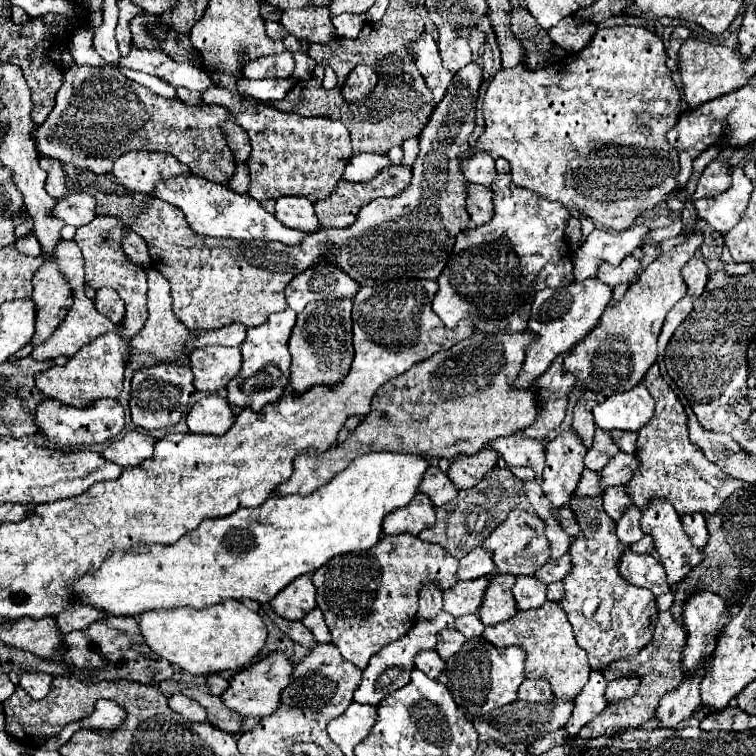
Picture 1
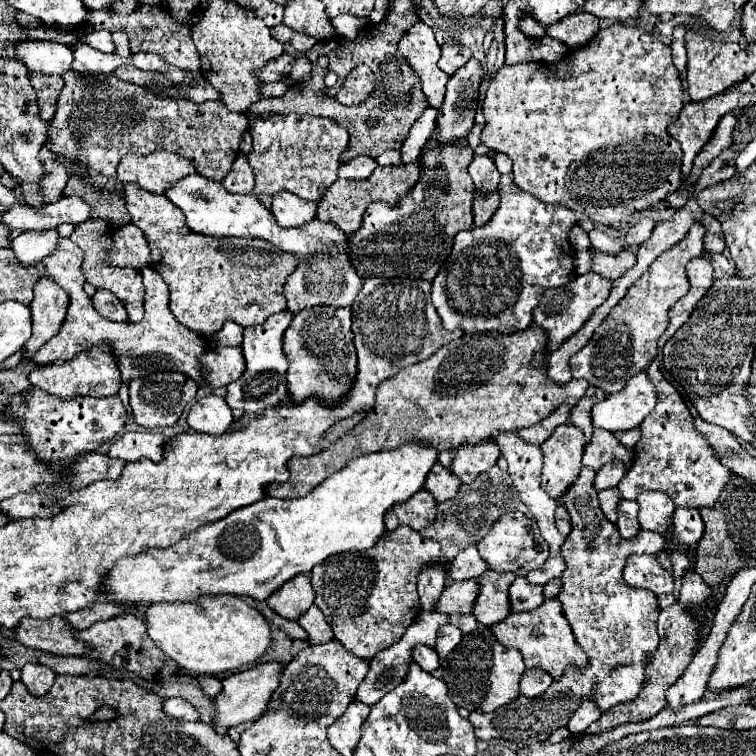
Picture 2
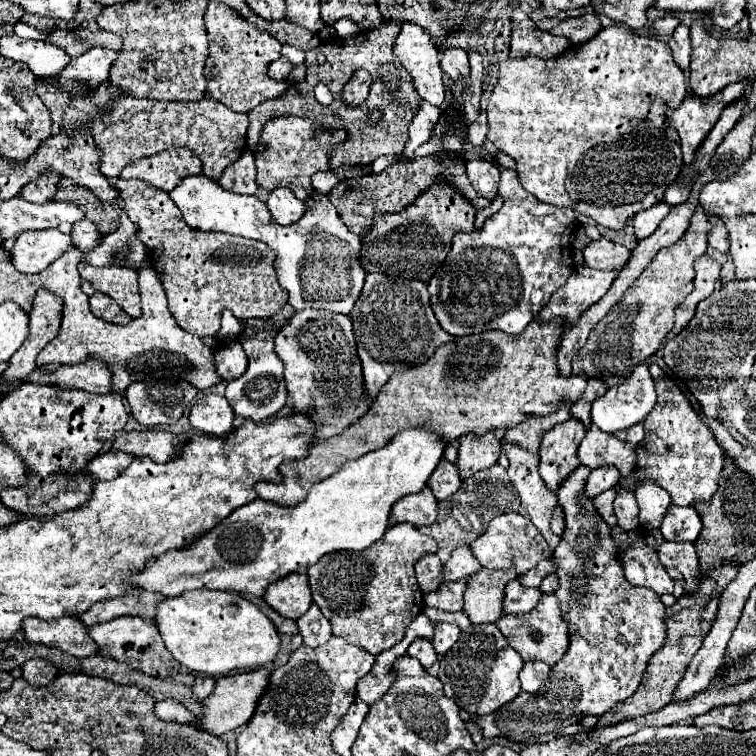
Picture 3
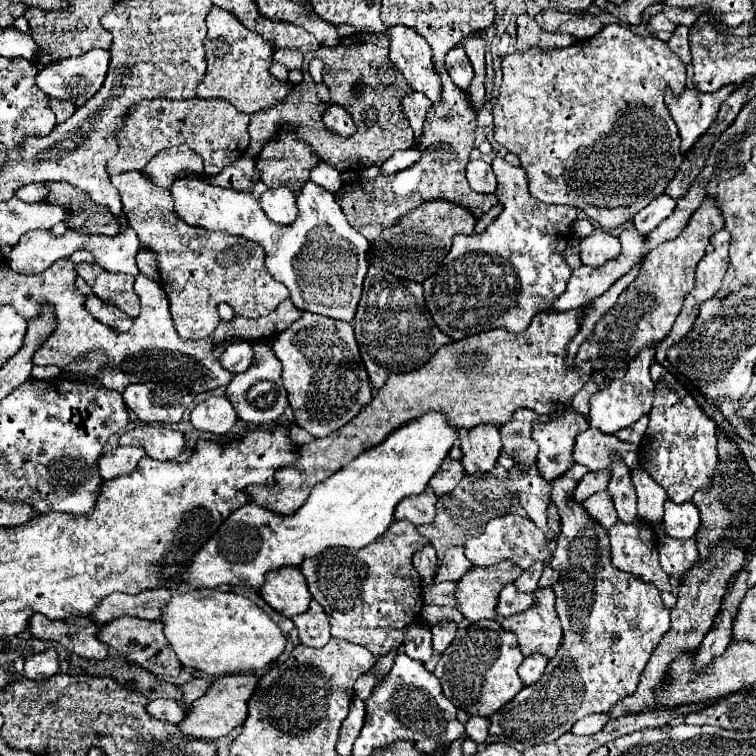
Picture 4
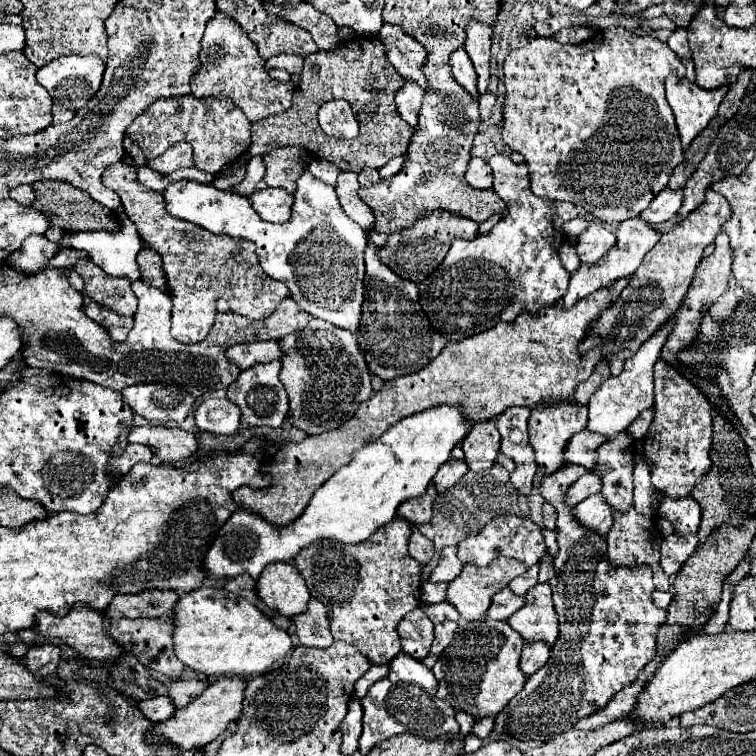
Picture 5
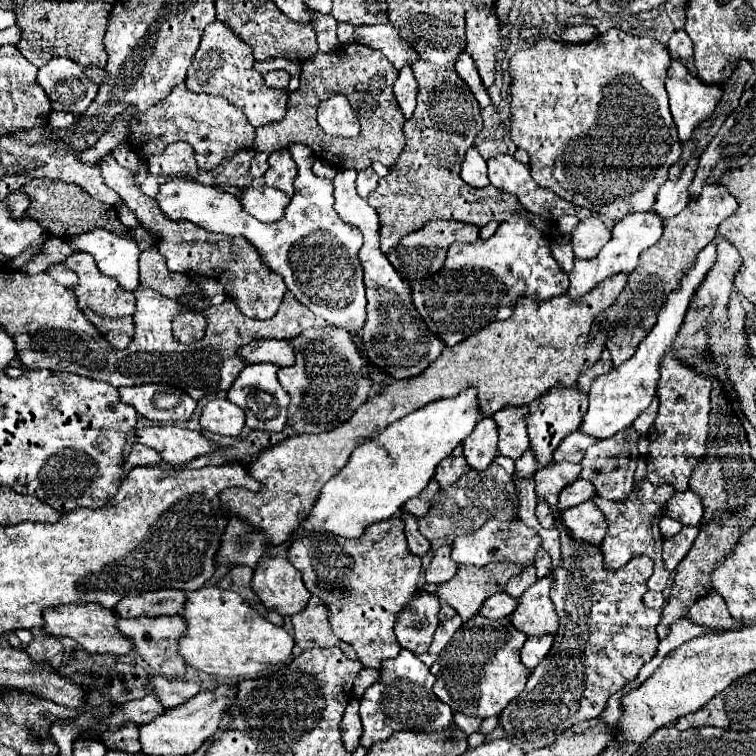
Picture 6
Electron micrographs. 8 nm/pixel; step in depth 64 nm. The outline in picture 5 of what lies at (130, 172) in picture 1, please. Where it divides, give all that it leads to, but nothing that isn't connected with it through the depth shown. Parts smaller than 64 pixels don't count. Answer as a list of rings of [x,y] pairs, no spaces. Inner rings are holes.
[[[178,142],[170,146],[162,156],[150,160],[148,166],[162,176],[168,176],[178,168],[192,167],[194,166],[193,149],[186,142]]]

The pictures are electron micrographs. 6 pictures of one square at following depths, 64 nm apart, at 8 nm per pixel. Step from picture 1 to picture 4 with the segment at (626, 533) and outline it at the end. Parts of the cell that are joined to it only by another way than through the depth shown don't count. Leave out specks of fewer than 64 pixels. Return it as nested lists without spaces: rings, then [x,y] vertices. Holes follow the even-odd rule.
[[[614,458],[610,470],[612,470],[612,478],[608,484],[608,492],[612,494],[618,518],[624,524],[632,524],[634,520],[638,520],[638,516],[636,516],[636,492],[630,480],[630,470],[618,458]]]

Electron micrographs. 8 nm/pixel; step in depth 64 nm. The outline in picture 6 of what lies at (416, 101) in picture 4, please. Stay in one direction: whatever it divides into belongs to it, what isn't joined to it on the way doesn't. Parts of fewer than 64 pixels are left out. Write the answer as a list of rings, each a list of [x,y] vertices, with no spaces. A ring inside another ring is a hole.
[[[406,66],[400,70],[398,80],[394,84],[394,96],[400,104],[400,110],[404,114],[404,118],[408,120],[416,108],[416,96],[418,96],[418,82],[414,80],[412,68]]]

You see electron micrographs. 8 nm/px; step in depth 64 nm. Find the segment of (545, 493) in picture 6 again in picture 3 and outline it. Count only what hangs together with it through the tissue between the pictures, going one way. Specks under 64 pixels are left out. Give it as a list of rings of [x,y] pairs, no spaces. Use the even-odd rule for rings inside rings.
[[[578,466],[574,474],[570,474],[568,480],[556,492],[558,504],[564,508],[566,532],[562,534],[562,540],[552,554],[552,560],[556,562],[558,568],[556,574],[560,578],[560,588],[556,590],[556,596],[560,600],[562,618],[566,620],[570,630],[570,648],[566,656],[550,670],[548,682],[538,692],[534,694],[520,692],[512,702],[504,704],[496,712],[486,716],[476,716],[476,726],[482,730],[484,738],[504,736],[518,744],[548,742],[556,736],[556,732],[560,732],[570,724],[576,724],[576,720],[584,714],[602,716],[614,704],[630,698],[636,692],[650,656],[662,646],[666,638],[664,604],[660,602],[660,596],[650,588],[632,586],[624,578],[622,562],[618,560],[618,548],[614,546],[612,540],[612,528],[598,516],[594,500],[584,494],[588,474],[590,468]]]

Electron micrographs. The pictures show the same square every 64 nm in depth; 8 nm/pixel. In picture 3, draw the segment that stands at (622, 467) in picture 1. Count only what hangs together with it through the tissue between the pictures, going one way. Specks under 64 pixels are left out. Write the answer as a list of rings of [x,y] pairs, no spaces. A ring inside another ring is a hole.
[[[604,464],[602,468],[596,468],[590,472],[588,482],[586,482],[586,496],[598,496],[604,490],[610,490],[618,484],[620,480],[620,470],[614,468],[612,464]]]

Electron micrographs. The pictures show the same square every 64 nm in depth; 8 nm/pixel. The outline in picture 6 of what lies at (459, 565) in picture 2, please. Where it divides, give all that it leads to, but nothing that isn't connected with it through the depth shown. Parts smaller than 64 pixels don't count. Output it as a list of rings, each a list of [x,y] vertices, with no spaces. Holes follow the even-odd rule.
[[[450,546],[438,548],[430,568],[426,570],[426,582],[430,582],[430,584],[444,584],[446,580],[454,578],[456,570],[458,570],[458,564],[454,564],[454,560],[450,558]]]

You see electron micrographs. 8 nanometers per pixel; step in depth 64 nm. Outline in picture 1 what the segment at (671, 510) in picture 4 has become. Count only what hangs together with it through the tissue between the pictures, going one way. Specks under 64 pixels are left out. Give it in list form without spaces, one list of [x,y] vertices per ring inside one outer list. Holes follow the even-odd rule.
[[[686,514],[682,516],[682,526],[686,530],[686,534],[690,536],[692,544],[696,544],[698,548],[704,548],[708,542],[708,530],[706,530],[706,520],[702,514]]]

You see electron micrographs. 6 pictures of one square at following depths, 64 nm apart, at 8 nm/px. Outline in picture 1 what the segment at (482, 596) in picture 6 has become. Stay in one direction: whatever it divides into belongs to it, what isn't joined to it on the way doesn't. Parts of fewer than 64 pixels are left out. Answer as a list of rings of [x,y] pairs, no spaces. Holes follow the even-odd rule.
[[[510,574],[492,576],[484,602],[478,610],[478,616],[486,626],[494,626],[504,620],[510,620],[518,612],[518,608],[514,604],[514,594],[512,594],[514,582],[516,582],[516,578]]]

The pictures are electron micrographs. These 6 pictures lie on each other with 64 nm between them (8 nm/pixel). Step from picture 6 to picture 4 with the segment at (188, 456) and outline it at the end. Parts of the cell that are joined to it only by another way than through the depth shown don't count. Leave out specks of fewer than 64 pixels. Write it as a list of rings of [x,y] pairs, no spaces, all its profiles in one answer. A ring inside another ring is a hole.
[[[138,426],[120,436],[120,446],[138,446],[154,460],[176,460],[184,452],[186,438],[178,430],[162,426]]]

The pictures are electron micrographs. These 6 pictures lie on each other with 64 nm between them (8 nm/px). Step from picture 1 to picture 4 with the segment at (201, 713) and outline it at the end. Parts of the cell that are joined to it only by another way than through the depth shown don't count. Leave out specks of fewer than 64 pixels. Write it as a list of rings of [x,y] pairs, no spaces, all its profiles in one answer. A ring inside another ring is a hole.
[[[152,700],[148,704],[148,714],[158,718],[158,720],[164,720],[164,722],[172,722],[172,724],[178,724],[186,718],[186,712],[184,708],[180,708],[180,704],[176,700]]]

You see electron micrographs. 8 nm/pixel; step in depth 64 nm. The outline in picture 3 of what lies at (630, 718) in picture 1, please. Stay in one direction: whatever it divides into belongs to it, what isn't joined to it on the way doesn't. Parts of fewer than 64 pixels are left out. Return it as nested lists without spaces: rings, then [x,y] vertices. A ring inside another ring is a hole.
[[[726,564],[726,566],[722,566],[718,570],[712,570],[710,576],[702,576],[702,582],[700,582],[700,586],[698,586],[698,590],[694,594],[684,594],[682,598],[676,600],[674,606],[666,608],[666,640],[664,640],[662,648],[650,658],[638,692],[634,696],[630,696],[628,700],[618,702],[610,712],[602,714],[596,728],[618,724],[618,722],[622,722],[626,718],[638,718],[638,716],[658,712],[672,700],[672,692],[674,692],[678,680],[682,678],[682,674],[684,674],[686,666],[690,664],[692,656],[702,646],[704,636],[710,632],[710,626],[712,626],[714,618],[716,618],[716,608],[718,608],[720,594],[734,580],[734,576],[738,574],[738,568],[740,566]]]

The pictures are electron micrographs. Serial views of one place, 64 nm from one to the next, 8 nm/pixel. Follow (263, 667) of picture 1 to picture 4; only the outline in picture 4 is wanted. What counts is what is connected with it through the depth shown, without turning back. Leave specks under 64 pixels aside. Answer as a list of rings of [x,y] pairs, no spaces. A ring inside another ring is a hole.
[[[238,674],[238,676],[220,676],[212,682],[208,692],[192,702],[192,710],[186,714],[186,718],[178,724],[178,728],[190,736],[190,738],[204,738],[204,740],[216,740],[236,726],[242,726],[248,716],[248,704],[246,700],[254,694],[254,688],[258,684],[256,674]]]

